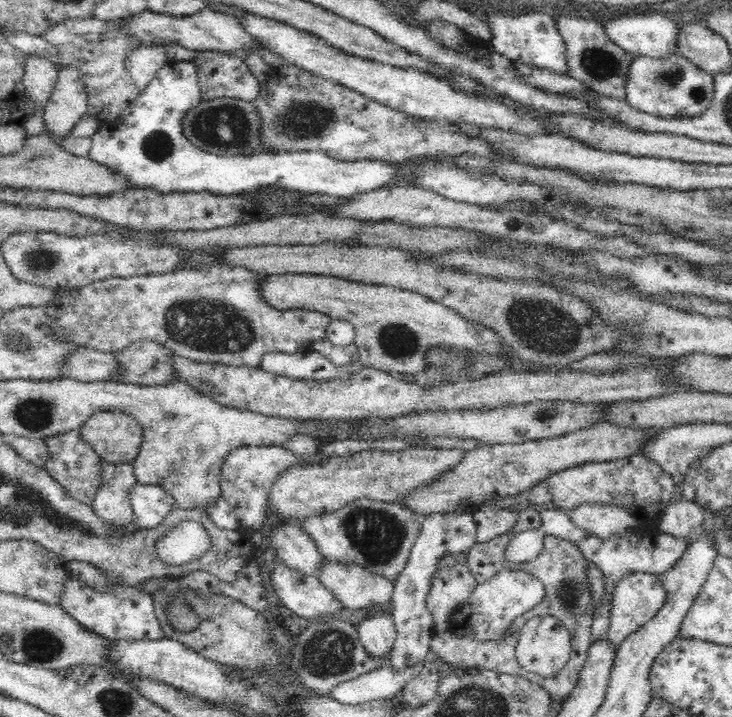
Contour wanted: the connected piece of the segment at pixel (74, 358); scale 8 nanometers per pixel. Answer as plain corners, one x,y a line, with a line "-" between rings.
80,347
66,362
66,378
81,382
122,383
122,367
116,353

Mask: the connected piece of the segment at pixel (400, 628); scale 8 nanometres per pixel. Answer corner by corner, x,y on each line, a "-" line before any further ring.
472,509
453,513
432,513
421,520
421,533
412,547
404,570
396,578
396,588
394,588
390,602
393,605
391,614
397,634
388,664
394,668
404,668
427,658
434,630
432,614
426,608
426,596
430,593
432,576
437,571
438,558
444,558
454,552
464,552
477,542
476,523

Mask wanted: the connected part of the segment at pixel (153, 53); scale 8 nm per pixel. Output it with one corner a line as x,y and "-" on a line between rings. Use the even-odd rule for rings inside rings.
142,46
130,53
127,58
127,69
138,90
142,92
156,76
157,70
160,70
167,63
168,55
164,46

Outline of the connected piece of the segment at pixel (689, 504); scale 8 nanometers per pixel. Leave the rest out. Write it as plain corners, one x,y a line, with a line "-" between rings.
677,494
661,513
658,528
664,534
688,536
695,527
703,524
706,515
705,508
699,502

